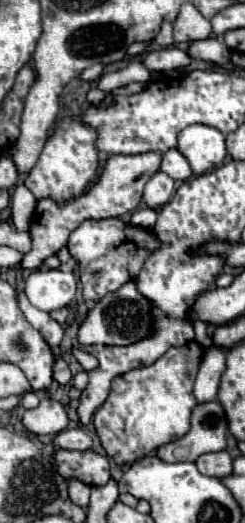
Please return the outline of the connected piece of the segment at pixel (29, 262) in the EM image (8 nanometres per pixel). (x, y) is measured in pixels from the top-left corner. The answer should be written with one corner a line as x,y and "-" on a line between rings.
141,153
141,155
111,155
99,181
81,195
79,199
73,199
65,205
55,203
53,199
41,199
35,209
35,217
31,223
31,239
33,249
23,259
23,269
39,269
47,257
57,255
61,247
67,245
67,239
71,231
81,225
85,219
107,219
107,217
123,217
127,213
133,213
143,197
143,187
149,181
153,173
161,167
161,153

